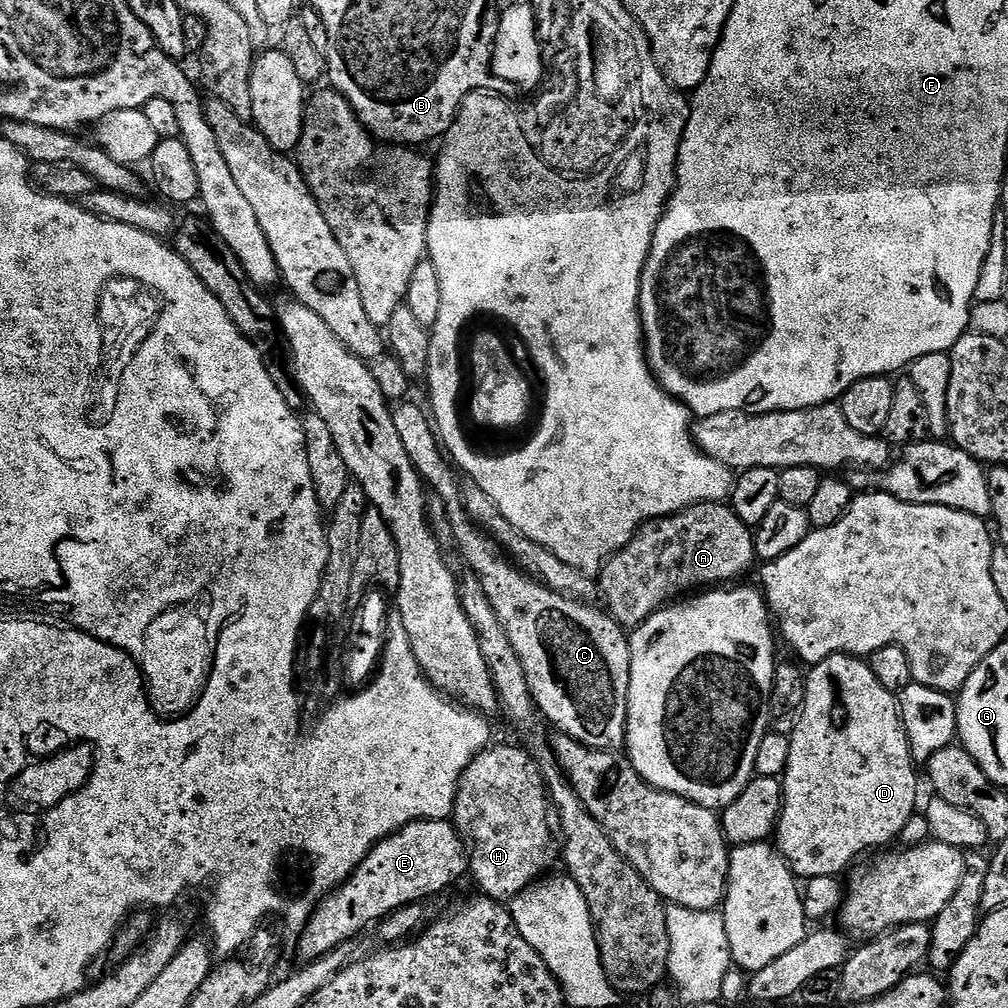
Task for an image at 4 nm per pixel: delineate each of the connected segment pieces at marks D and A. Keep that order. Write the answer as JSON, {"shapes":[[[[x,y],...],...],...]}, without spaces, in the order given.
{"shapes":[[[[834,654],[834,655],[833,655],[833,656],[831,656],[831,657],[830,657],[830,658],[826,658],[826,659],[825,659],[825,660],[824,660],[824,661],[822,661],[822,663],[821,663],[821,664],[817,664],[817,665],[815,665],[815,667],[813,667],[813,668],[812,668],[812,669],[811,669],[811,671],[809,671],[809,672],[808,672],[808,673],[807,673],[807,678],[808,678],[808,681],[807,681],[807,682],[806,682],[806,702],[805,702],[805,703],[804,703],[804,709],[803,709],[803,710],[802,710],[802,718],[798,718],[798,726],[797,726],[797,727],[796,727],[796,729],[794,729],[794,730],[793,730],[793,731],[792,731],[792,734],[791,734],[791,737],[790,737],[790,762],[786,762],[786,770],[785,770],[785,771],[784,771],[784,774],[783,774],[783,777],[782,777],[782,783],[783,783],[783,785],[784,785],[784,805],[783,805],[783,806],[782,806],[782,810],[781,810],[781,811],[780,811],[780,821],[778,821],[778,823],[777,823],[777,824],[776,824],[776,831],[775,831],[775,833],[774,833],[774,844],[775,844],[775,847],[776,847],[776,848],[777,848],[777,849],[778,849],[778,851],[779,851],[779,853],[780,853],[780,855],[781,855],[781,856],[783,856],[783,858],[784,858],[784,861],[785,861],[785,862],[787,862],[787,864],[788,864],[788,867],[789,867],[789,868],[791,868],[791,869],[792,869],[792,875],[793,875],[793,876],[795,876],[795,877],[797,877],[797,878],[803,878],[803,879],[804,879],[804,880],[805,880],[805,881],[809,881],[809,880],[812,880],[812,879],[814,879],[814,878],[826,878],[826,877],[827,877],[827,876],[832,876],[832,877],[839,877],[839,876],[840,876],[840,875],[841,875],[841,873],[840,873],[840,872],[844,872],[844,871],[846,871],[846,870],[847,870],[847,868],[848,868],[848,867],[850,867],[850,866],[851,866],[851,864],[852,864],[852,863],[854,863],[854,862],[855,862],[855,860],[856,860],[856,859],[858,859],[858,858],[859,858],[859,856],[860,856],[860,855],[862,855],[862,854],[863,854],[863,852],[864,852],[864,851],[866,851],[866,850],[867,850],[867,848],[880,848],[880,847],[881,847],[881,848],[880,848],[880,849],[883,849],[883,848],[884,848],[884,847],[885,847],[885,846],[888,846],[888,845],[884,845],[884,846],[883,846],[883,844],[888,844],[888,843],[890,843],[890,842],[891,842],[891,840],[892,840],[892,839],[893,839],[893,840],[894,840],[894,841],[895,841],[895,840],[896,840],[896,839],[897,839],[897,837],[899,837],[899,835],[900,835],[900,832],[901,832],[901,831],[902,831],[902,830],[903,830],[903,827],[904,827],[904,826],[906,826],[906,822],[909,822],[909,821],[910,821],[910,818],[911,818],[911,816],[912,816],[912,815],[914,815],[914,814],[916,814],[916,813],[917,813],[917,812],[918,812],[918,804],[917,804],[917,806],[916,806],[916,771],[918,771],[918,768],[917,768],[917,765],[916,765],[916,764],[915,764],[915,763],[914,763],[914,761],[913,761],[913,759],[912,759],[912,755],[911,755],[911,754],[910,754],[910,746],[909,746],[909,745],[908,745],[908,739],[907,739],[907,738],[906,738],[906,730],[905,730],[905,729],[904,729],[904,727],[903,727],[903,726],[902,726],[902,718],[901,718],[901,717],[900,717],[900,706],[899,706],[899,703],[898,703],[898,700],[897,700],[897,697],[896,697],[896,696],[895,696],[895,695],[894,695],[894,693],[892,693],[892,692],[891,692],[891,691],[890,691],[890,690],[886,690],[886,686],[882,686],[882,682],[878,682],[878,678],[874,678],[874,670],[870,670],[870,666],[869,666],[869,665],[868,665],[868,661],[867,661],[867,659],[864,659],[864,658],[861,658],[861,657],[859,657],[859,656],[847,656],[847,655],[846,655],[846,654]]],[[[727,503],[695,504],[683,508],[669,516],[647,522],[636,531],[630,543],[615,552],[604,564],[598,577],[598,592],[606,605],[606,611],[621,628],[635,630],[642,622],[650,619],[654,613],[669,604],[699,593],[701,590],[711,590],[717,586],[728,586],[739,576],[744,576],[751,570],[756,559],[756,537],[753,529],[747,528],[734,514]]]]}

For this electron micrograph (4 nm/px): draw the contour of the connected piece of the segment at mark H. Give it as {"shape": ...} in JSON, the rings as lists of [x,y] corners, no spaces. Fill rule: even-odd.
{"shape":[[[500,744],[497,748],[485,747],[466,766],[456,791],[456,801],[452,807],[451,819],[464,837],[470,849],[470,876],[476,879],[481,893],[489,900],[511,902],[522,890],[526,890],[545,875],[552,863],[557,863],[558,848],[552,845],[554,828],[548,825],[550,816],[550,797],[544,782],[540,765],[527,751]]]}

